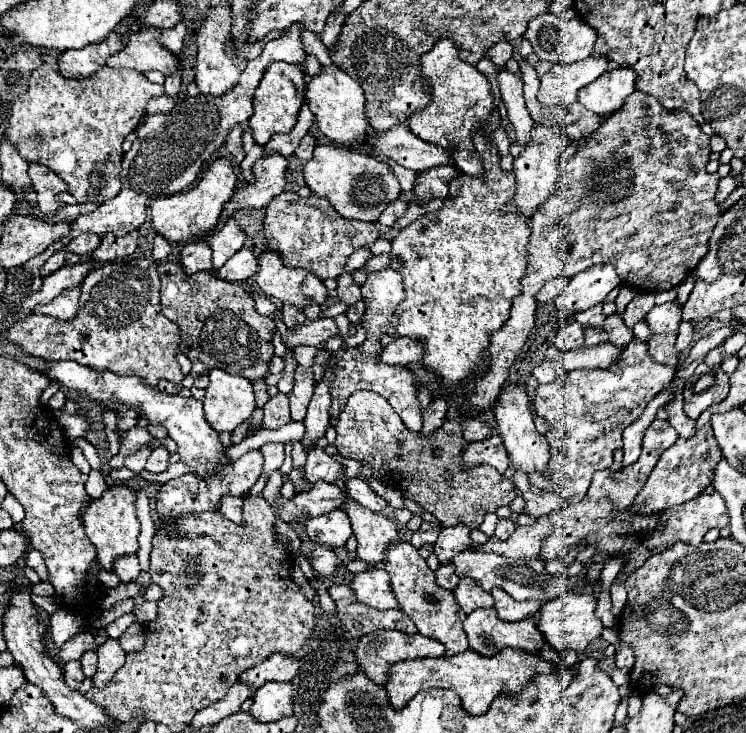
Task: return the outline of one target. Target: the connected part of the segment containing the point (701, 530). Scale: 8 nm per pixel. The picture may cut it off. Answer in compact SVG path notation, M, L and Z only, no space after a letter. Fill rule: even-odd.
M656 419L644 435L642 455L636 463L632 463L620 471L612 471L612 469L596 471L594 481L588 489L588 495L580 503L566 505L566 507L550 513L554 531L548 539L544 539L544 549L540 553L542 561L562 557L584 541L586 545L596 547L596 553L606 553L608 559L622 559L622 571L628 577L632 571L636 571L640 565L644 565L644 561L648 561L652 555L666 551L674 543L682 541L682 543L690 543L690 545L700 545L704 535L712 527L718 527L718 529L726 527L728 515L726 515L724 499L720 499L720 495L716 495L716 493L712 493L712 495L700 493L686 503L674 505L668 511L660 511L654 515L630 511L630 505L634 503L634 497L644 487L652 467L658 463L660 455L676 443L676 439L678 439L678 433L670 427L670 423Z

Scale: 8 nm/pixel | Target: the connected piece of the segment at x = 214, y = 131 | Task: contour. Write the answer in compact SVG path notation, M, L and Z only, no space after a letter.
M292 25L284 37L268 41L262 55L248 61L246 69L240 75L240 81L220 97L212 95L196 95L196 97L186 97L184 101L176 103L170 113L154 113L154 115L144 115L136 127L136 139L132 143L130 153L124 155L122 159L122 191L114 199L104 201L94 213L80 215L78 219L72 221L72 229L68 237L62 237L56 241L44 255L38 255L36 259L30 259L22 267L10 269L8 271L8 281L6 281L6 291L4 297L6 301L20 303L28 293L34 293L36 289L42 287L42 275L40 267L46 263L46 259L56 253L60 247L66 247L66 239L72 239L74 235L80 233L96 233L96 235L128 235L130 231L138 229L146 221L146 207L154 197L160 195L174 195L184 189L188 189L200 175L202 163L212 157L214 151L218 151L230 129L248 121L252 117L252 95L266 71L266 67L274 61L284 61L284 63L302 63L304 59L304 49L300 43L300 31L302 25Z

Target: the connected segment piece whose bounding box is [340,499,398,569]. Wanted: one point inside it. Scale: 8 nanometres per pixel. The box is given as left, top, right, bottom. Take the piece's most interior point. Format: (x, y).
(374, 532)

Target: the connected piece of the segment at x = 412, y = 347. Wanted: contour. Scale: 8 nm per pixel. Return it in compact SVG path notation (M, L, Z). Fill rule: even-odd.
M396 337L384 351L382 361L388 365L410 365L418 363L424 355L424 343L412 337Z

